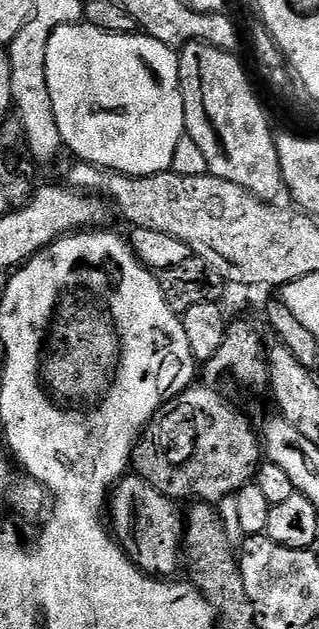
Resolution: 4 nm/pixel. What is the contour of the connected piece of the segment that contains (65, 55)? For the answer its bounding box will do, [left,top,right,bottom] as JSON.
[46,21,186,175]

